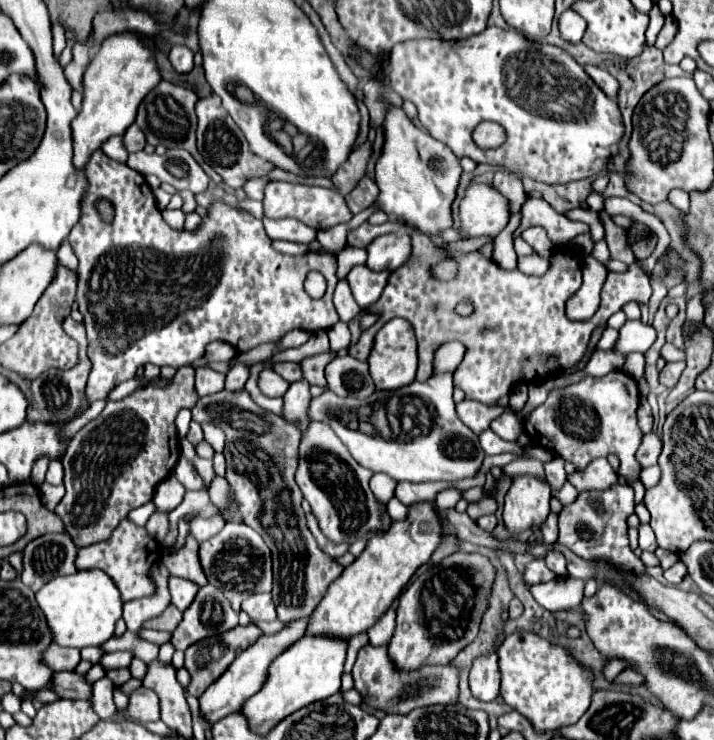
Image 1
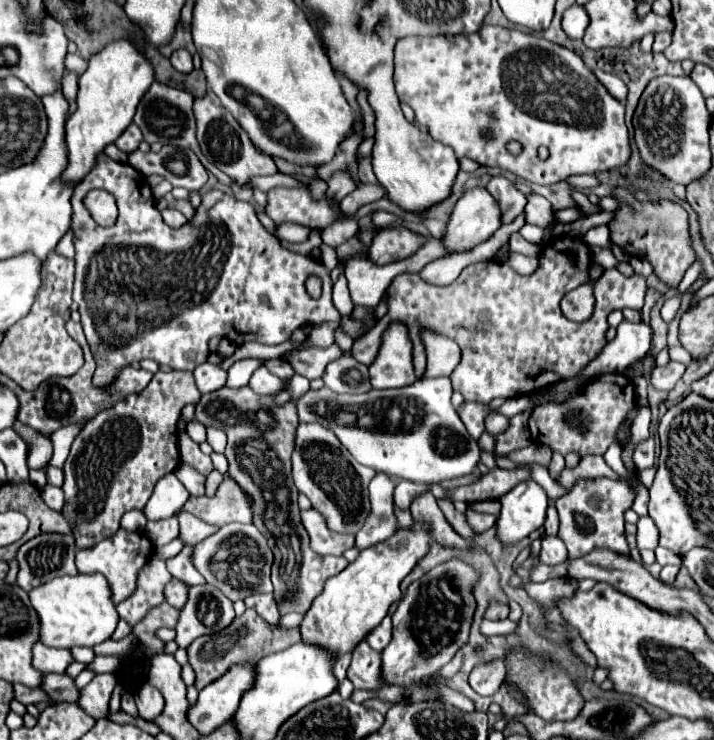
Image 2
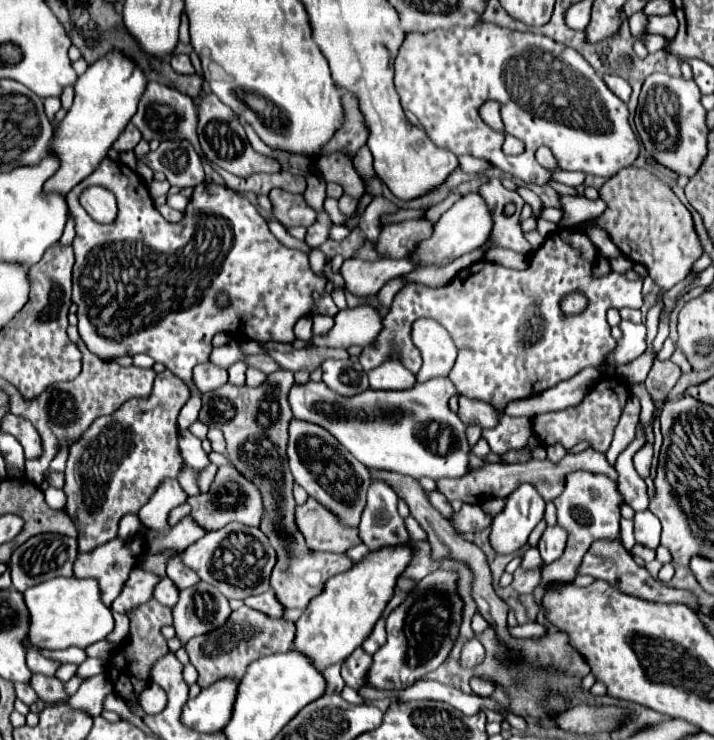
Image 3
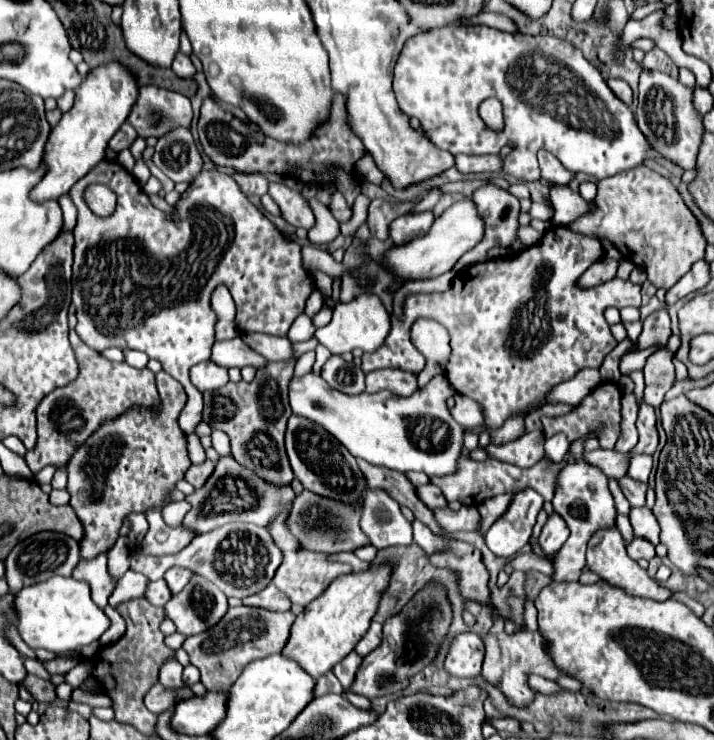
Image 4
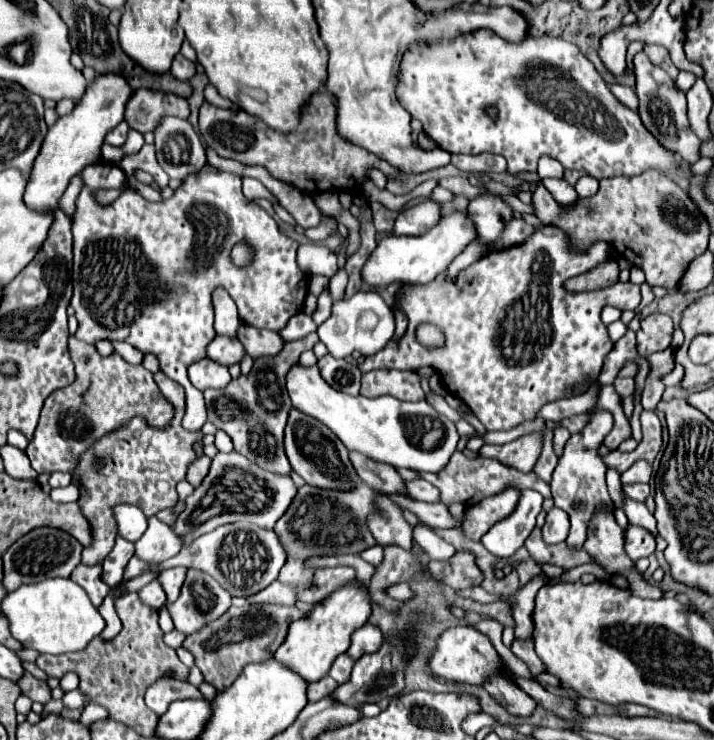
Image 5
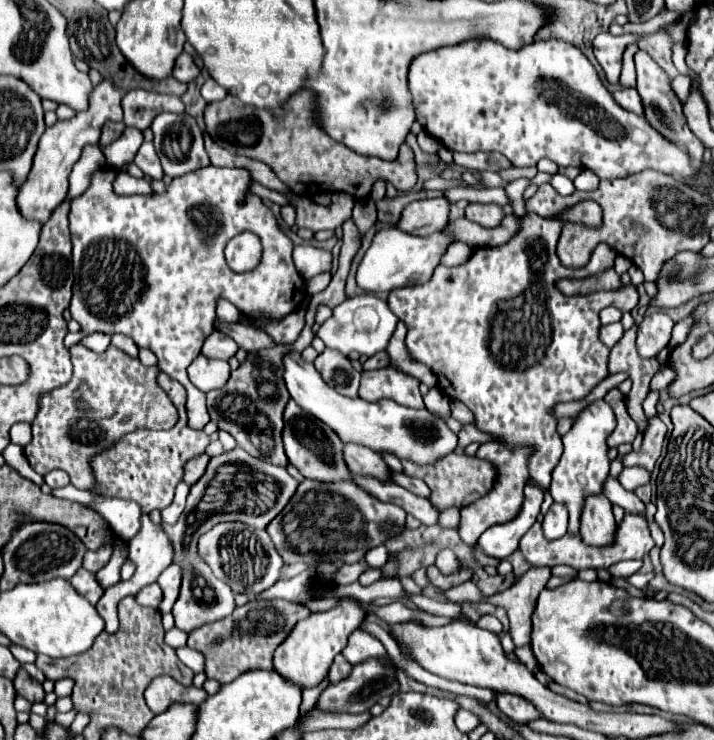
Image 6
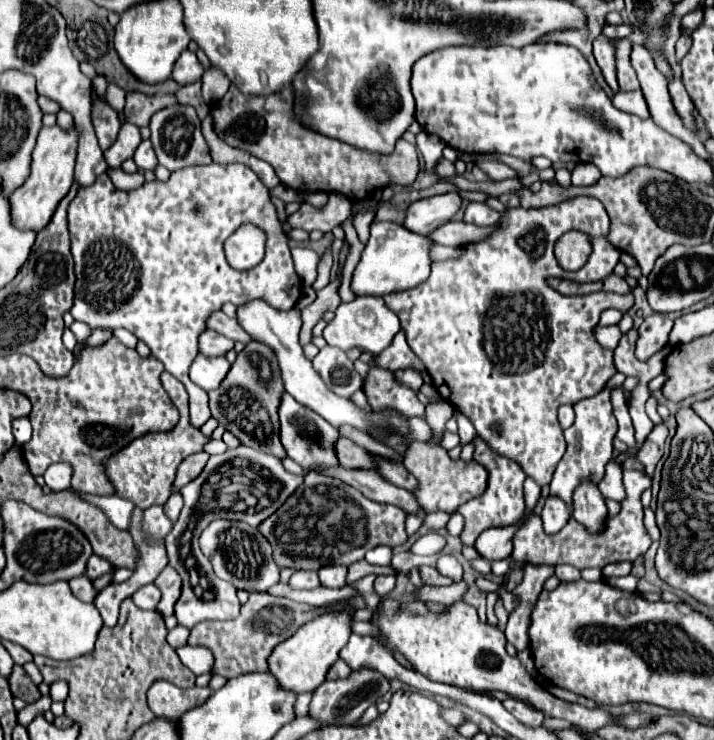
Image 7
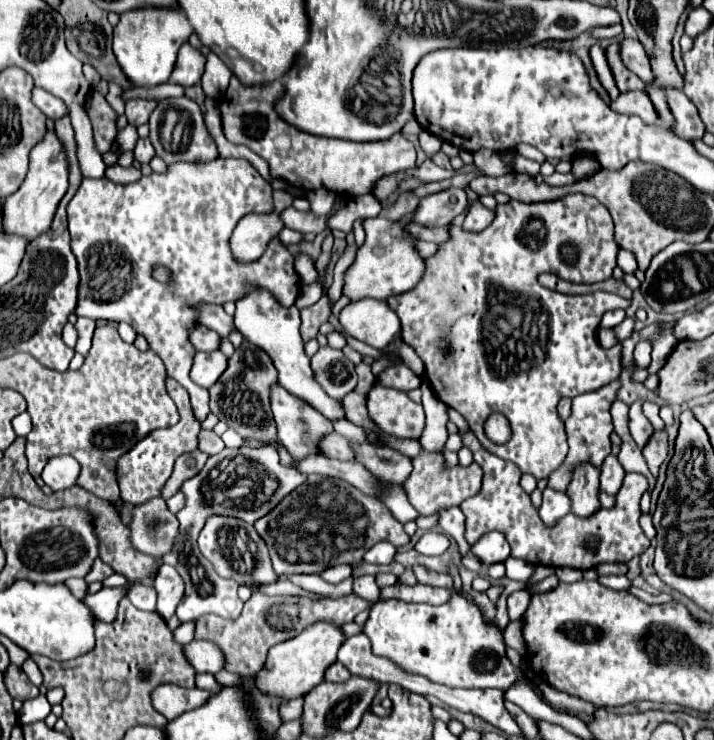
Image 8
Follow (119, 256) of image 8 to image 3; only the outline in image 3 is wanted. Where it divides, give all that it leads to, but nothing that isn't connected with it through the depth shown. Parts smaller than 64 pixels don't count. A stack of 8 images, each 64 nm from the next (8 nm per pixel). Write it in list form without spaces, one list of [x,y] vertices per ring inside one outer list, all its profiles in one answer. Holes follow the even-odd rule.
[[[104,158],[88,178],[66,194],[66,202],[76,224],[76,238],[72,244],[76,254],[72,302],[78,306],[78,330],[82,340],[92,354],[108,362],[120,356],[148,354],[194,388],[194,404],[186,404],[178,416],[180,430],[188,430],[190,424],[198,420],[200,390],[196,390],[192,382],[192,368],[209,361],[214,334],[226,332],[236,340],[292,342],[294,324],[302,316],[336,316],[338,312],[332,296],[326,292],[328,278],[312,272],[304,252],[280,244],[258,210],[228,186],[198,184],[184,212],[184,220],[170,224],[154,208],[146,182],[126,164]],[[88,186],[102,186],[114,192],[118,200],[118,216],[114,224],[94,222],[80,206],[78,198]],[[314,290],[320,292],[318,300],[312,298]],[[218,294],[228,296],[226,306],[218,306]],[[174,362],[180,370],[174,370]]]

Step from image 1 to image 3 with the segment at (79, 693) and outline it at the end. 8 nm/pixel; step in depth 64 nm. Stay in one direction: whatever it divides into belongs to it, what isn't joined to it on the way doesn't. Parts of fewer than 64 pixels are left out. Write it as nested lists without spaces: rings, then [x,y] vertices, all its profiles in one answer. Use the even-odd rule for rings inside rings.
[[[36,674],[36,676],[32,676],[30,684],[38,692],[40,700],[44,700],[44,702],[50,702],[50,704],[54,704],[54,702],[68,702],[68,694],[64,690],[64,682],[58,680],[56,676],[48,678],[48,676]]]

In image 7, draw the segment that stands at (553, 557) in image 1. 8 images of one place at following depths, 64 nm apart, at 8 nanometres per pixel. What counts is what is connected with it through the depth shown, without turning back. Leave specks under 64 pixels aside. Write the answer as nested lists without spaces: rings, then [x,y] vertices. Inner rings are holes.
[[[550,496],[544,504],[544,510],[542,510],[544,532],[546,534],[556,534],[556,532],[560,532],[560,528],[564,528],[564,522],[568,522],[568,520],[570,520],[568,506],[560,498]]]

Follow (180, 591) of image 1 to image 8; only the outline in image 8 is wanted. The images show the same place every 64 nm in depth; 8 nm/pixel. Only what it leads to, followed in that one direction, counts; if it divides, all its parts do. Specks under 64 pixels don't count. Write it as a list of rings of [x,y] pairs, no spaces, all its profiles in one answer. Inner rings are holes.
[[[134,584],[128,592],[130,602],[138,608],[138,610],[156,610],[156,590],[154,586],[146,586],[146,584]]]

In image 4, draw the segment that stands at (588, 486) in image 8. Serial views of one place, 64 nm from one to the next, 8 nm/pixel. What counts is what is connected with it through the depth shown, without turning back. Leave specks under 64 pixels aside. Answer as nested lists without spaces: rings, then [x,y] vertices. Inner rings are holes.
[[[608,528],[608,530],[600,530],[592,536],[592,540],[588,542],[588,552],[586,552],[586,566],[588,570],[592,570],[594,574],[598,574],[602,580],[606,580],[608,584],[622,588],[624,592],[632,594],[632,596],[642,596],[642,598],[650,598],[650,600],[668,600],[672,598],[672,590],[664,588],[658,580],[650,578],[648,572],[644,568],[640,568],[628,554],[624,548],[624,540],[618,532],[618,528]]]

